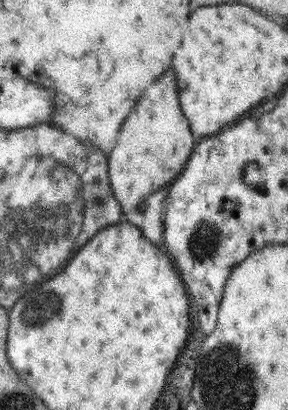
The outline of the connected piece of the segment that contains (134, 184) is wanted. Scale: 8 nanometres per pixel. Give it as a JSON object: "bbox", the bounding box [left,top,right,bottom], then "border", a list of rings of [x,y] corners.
{"bbox":[108,69,197,215],"border":[[[167,69],[151,83],[119,129],[117,141],[108,156],[108,178],[123,215],[141,206],[149,194],[167,189],[183,171],[197,140],[179,104],[178,75]]]}

